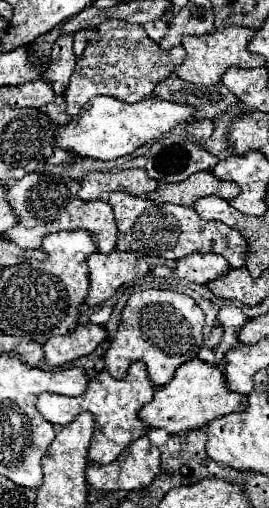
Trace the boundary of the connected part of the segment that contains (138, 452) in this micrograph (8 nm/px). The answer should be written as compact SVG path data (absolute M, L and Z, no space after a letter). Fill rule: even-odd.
M139 437L127 451L109 465L87 465L87 483L99 491L137 491L147 487L159 473L159 449L149 443L149 437Z

